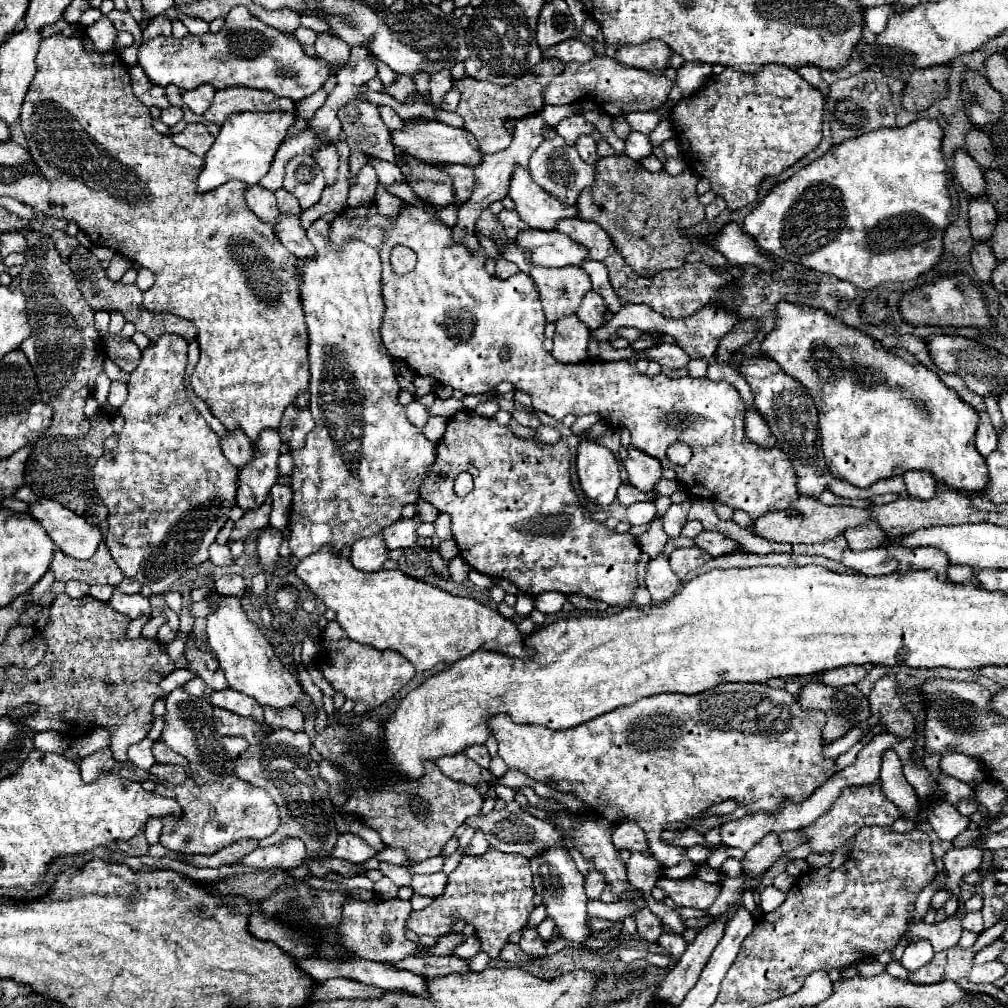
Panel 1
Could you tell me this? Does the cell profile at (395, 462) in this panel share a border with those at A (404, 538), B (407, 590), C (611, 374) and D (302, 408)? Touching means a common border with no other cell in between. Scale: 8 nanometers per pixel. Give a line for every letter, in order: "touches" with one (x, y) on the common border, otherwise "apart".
A: touches (389, 525)
B: touches (319, 550)
C: touches (380, 289)
D: touches (313, 425)

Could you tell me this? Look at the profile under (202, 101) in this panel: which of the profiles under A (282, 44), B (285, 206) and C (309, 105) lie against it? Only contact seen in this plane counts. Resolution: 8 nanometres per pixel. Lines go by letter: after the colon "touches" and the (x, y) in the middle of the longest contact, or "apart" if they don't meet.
A: touches (202, 85)
B: apart
C: apart

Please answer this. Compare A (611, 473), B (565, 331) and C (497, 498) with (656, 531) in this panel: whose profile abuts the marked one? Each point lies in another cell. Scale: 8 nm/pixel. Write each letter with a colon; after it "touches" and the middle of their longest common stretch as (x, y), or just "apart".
A: apart
B: apart
C: touches (639, 545)

